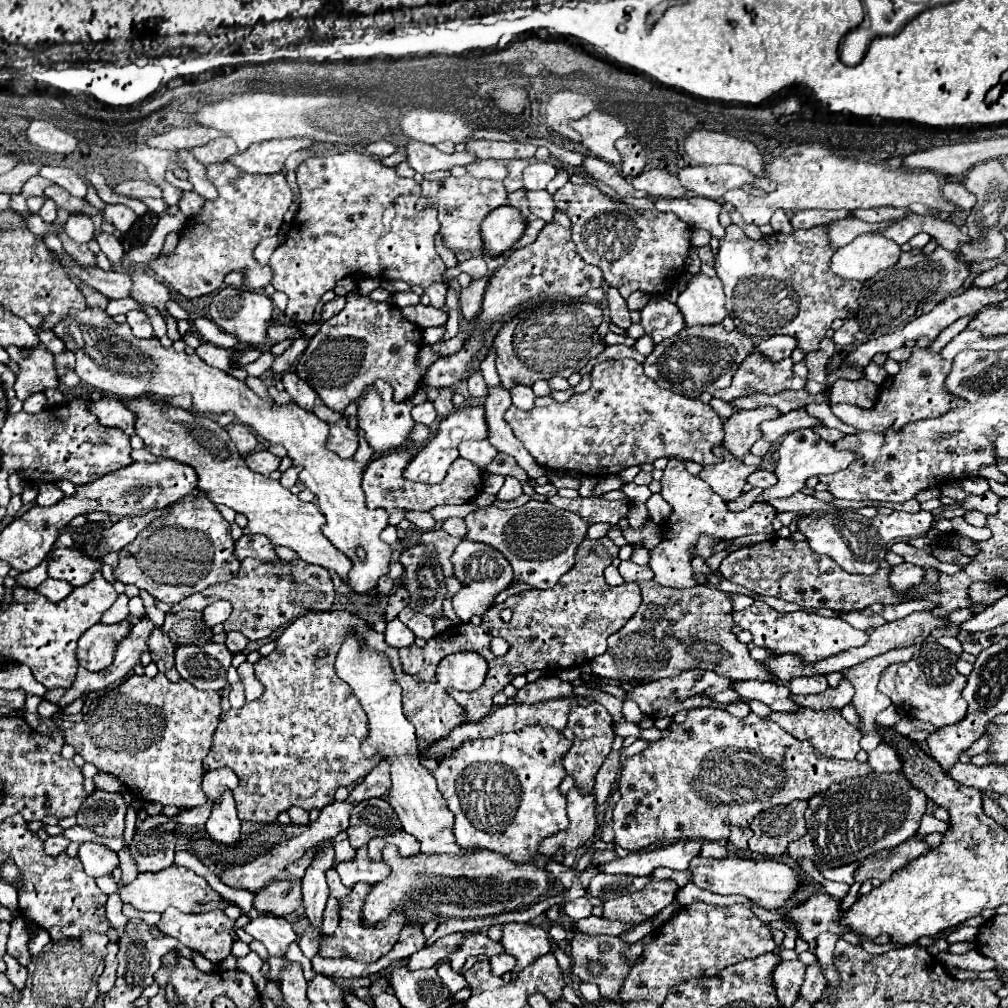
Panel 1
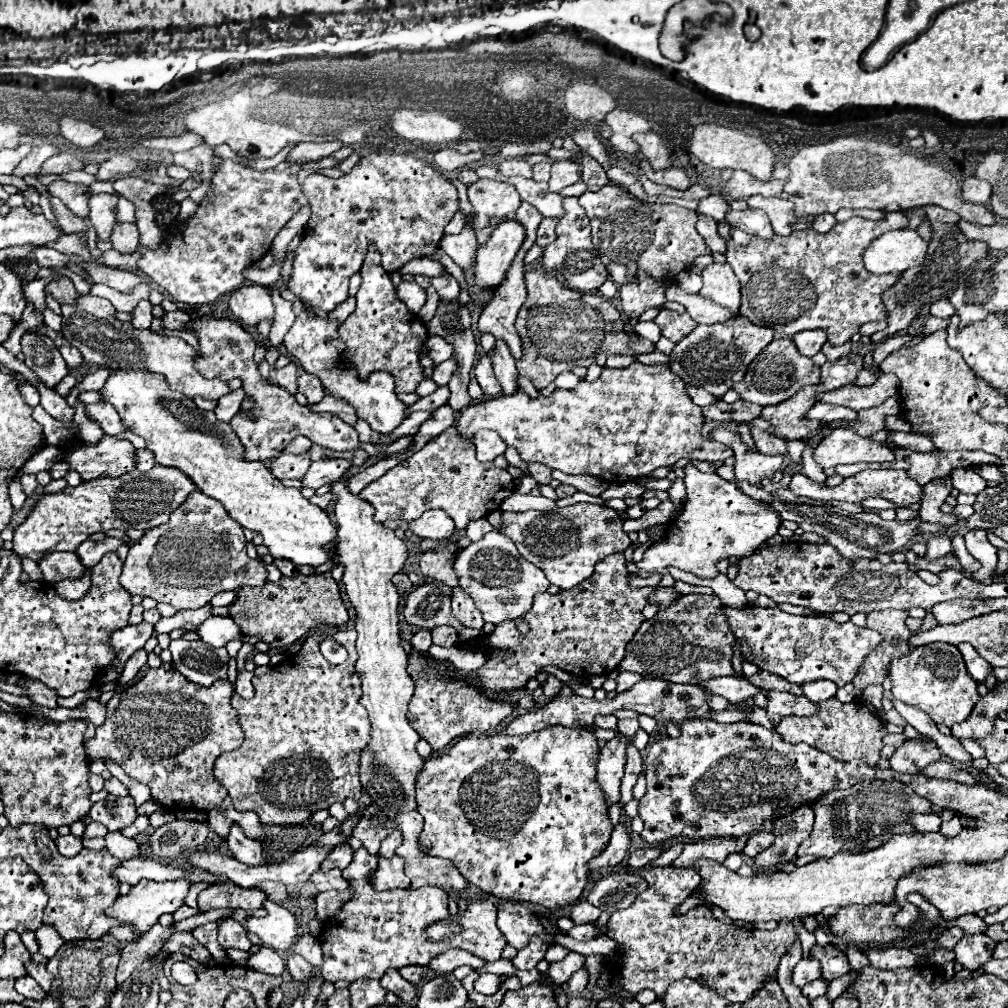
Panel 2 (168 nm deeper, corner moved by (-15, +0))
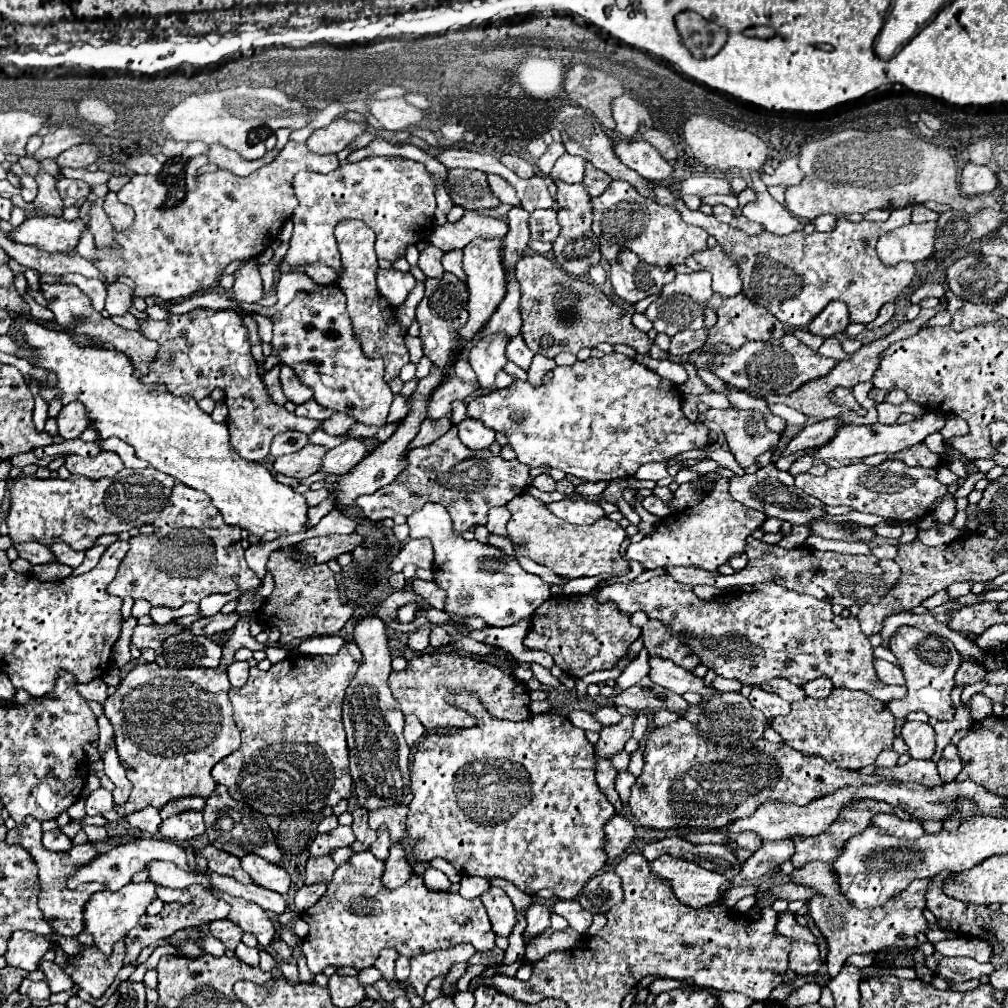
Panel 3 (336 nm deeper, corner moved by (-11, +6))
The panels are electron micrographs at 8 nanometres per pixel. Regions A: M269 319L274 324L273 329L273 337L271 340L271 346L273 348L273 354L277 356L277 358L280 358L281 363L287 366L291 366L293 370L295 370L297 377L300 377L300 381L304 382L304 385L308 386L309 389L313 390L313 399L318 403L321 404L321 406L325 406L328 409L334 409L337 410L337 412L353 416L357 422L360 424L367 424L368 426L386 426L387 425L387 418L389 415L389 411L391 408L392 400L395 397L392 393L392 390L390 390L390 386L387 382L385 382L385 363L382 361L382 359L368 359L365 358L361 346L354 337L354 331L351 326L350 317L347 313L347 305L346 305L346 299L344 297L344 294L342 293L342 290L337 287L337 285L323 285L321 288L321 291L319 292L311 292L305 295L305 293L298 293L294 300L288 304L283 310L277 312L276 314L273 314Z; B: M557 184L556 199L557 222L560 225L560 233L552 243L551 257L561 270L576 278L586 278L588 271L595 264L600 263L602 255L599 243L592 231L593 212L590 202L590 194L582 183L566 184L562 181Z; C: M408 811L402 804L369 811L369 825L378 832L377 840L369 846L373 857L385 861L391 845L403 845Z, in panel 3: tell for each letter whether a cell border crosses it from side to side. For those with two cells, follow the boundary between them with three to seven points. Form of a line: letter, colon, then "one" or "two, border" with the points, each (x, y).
A: one
B: one
C: two, border (377, 829), (381, 825), (387, 827), (391, 844)

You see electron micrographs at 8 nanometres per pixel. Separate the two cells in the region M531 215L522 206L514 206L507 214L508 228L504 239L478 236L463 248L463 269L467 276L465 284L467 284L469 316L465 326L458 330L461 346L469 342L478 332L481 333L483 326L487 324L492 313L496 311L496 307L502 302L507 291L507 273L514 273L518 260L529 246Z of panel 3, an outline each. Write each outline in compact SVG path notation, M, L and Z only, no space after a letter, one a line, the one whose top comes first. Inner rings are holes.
M519 205L514 206L507 214L508 228L503 239L503 265L507 273L514 273L518 260L529 246L531 215Z
M478 236L463 248L463 269L467 276L468 321L459 328L461 346L469 342L487 324L507 291L507 271L503 265L503 239Z

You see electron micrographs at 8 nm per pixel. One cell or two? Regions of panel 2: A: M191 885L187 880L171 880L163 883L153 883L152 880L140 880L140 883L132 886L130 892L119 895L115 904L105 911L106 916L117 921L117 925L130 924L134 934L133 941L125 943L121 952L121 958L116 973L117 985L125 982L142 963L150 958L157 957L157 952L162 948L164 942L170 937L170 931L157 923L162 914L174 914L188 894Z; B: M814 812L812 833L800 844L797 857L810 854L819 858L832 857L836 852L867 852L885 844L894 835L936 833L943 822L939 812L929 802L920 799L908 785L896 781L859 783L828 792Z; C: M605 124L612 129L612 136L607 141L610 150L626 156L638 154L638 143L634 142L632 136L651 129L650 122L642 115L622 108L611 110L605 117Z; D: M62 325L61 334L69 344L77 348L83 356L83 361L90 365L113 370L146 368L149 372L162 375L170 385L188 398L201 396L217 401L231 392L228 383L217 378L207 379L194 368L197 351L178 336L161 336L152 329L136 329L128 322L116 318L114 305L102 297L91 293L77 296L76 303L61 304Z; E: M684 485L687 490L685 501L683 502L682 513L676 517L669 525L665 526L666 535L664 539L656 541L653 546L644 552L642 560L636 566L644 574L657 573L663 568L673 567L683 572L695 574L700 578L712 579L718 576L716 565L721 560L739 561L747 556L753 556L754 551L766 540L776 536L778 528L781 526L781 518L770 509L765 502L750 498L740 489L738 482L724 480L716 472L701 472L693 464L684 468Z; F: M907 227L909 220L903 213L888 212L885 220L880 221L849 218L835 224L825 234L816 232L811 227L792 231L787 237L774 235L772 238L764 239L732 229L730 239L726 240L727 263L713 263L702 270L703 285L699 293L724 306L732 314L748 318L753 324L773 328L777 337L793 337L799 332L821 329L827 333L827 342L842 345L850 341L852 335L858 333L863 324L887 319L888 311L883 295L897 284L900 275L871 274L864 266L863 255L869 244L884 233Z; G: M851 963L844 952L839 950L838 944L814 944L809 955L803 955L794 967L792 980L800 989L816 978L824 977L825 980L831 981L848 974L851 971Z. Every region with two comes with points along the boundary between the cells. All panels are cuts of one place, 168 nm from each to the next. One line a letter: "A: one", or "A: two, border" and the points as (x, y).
A: two, border (157, 923), (144, 935), (132, 941)
B: two, border (934, 811), (930, 813), (915, 813), (907, 820), (915, 832)
C: one
D: one
E: one
F: two, border (726, 263), (731, 267), (740, 285), (738, 313)
G: two, border (809, 955), (819, 962), (822, 976)

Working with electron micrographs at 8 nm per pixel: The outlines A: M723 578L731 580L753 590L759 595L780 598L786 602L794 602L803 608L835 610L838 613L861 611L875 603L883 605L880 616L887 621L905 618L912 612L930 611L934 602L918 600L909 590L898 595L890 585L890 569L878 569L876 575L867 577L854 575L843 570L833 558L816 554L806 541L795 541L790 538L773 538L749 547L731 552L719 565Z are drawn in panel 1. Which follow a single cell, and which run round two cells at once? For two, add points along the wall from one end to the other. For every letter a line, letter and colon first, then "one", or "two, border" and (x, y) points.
A: two, border (913, 597), (898, 602), (883, 605)

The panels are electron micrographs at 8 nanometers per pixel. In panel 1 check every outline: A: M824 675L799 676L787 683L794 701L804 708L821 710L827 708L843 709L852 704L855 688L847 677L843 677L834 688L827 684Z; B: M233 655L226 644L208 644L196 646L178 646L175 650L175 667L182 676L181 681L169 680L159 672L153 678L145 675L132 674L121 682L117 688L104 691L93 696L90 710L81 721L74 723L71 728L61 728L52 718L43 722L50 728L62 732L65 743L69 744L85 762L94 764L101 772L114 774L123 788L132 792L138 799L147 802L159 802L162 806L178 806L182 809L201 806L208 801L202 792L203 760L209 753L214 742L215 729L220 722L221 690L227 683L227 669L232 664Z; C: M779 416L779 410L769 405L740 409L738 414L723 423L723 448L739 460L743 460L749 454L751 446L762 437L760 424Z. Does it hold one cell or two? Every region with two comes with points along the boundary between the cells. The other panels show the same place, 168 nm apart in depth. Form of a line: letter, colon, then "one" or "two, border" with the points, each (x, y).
A: two, border (829, 686), (817, 693), (795, 694), (793, 696)
B: two, border (181, 679), (188, 681), (198, 689), (213, 690), (219, 693)
C: one

